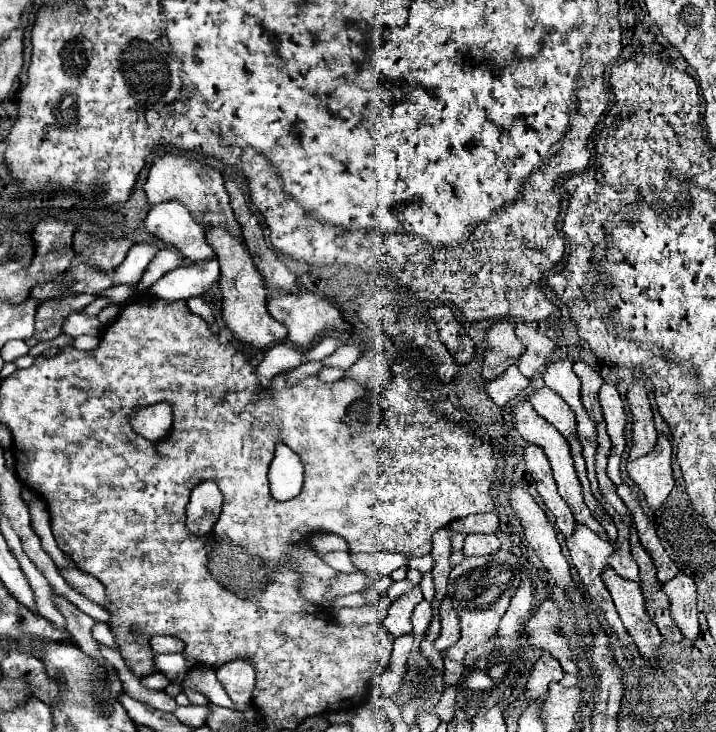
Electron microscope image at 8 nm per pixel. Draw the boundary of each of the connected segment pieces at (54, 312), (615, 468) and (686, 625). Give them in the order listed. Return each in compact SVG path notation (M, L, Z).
M68 294L60 300L44 300L36 310L36 334L38 340L50 340L62 334L62 320L76 310L84 310L90 302L94 302L94 294Z
M604 384L600 388L600 406L602 406L602 414L604 414L608 434L612 440L612 450L608 456L608 478L618 486L622 482L620 480L620 460L622 460L622 454L626 448L626 438L624 438L626 412L624 412L616 386Z
M678 572L674 580L668 580L662 584L662 590L670 598L670 610L676 626L682 630L682 634L690 640L694 640L700 632L698 628L698 612L696 612L696 586L690 576L684 572Z

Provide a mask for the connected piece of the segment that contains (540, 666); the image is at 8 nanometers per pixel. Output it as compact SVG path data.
M542 654L536 660L536 664L532 666L532 674L526 684L528 700L540 698L540 694L546 694L546 690L552 682L560 682L562 678L564 678L564 670L562 670L560 662L550 654Z

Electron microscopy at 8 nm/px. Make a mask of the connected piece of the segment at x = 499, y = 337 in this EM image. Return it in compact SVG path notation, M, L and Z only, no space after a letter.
M498 322L486 332L486 352L484 352L484 366L482 376L486 380L494 380L510 366L514 366L520 356L524 354L526 346L514 332L514 324Z

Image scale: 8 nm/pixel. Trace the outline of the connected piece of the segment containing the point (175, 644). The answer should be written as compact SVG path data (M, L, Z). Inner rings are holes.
M154 636L150 638L150 646L154 652L182 652L184 643L172 636Z

